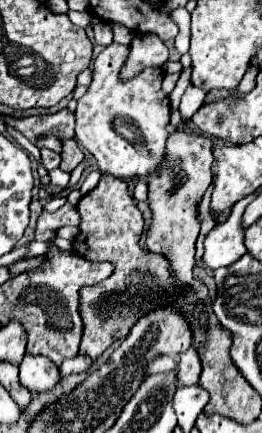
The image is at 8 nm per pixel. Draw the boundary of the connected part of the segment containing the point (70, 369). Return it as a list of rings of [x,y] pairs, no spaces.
[[[78,354],[74,358],[68,358],[66,362],[62,362],[62,368],[60,368],[60,374],[62,376],[68,376],[68,374],[78,374],[78,372],[86,372],[90,368],[92,360],[88,360],[86,356]]]

